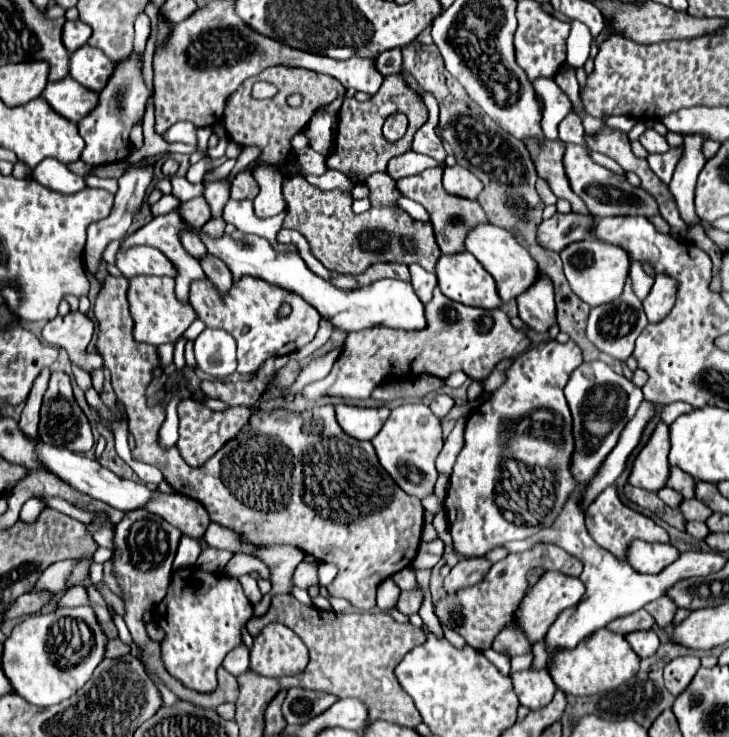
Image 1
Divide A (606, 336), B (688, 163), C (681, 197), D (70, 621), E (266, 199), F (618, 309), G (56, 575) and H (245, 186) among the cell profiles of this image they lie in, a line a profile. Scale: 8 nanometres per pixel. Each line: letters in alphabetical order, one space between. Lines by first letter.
A F
B C
D
E
G
H

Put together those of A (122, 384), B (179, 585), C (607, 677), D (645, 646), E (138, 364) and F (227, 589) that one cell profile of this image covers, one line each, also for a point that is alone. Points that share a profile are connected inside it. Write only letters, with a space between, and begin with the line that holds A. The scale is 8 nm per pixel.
A E
B F
C
D

